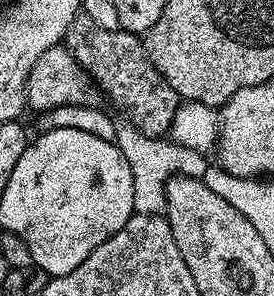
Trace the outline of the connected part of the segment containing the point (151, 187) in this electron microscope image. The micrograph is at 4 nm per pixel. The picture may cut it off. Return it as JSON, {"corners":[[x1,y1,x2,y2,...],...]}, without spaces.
{"corners":[[122,123,116,128,115,142,125,156,134,178,134,205,137,213,163,216,167,212,166,183,176,176,201,178,204,175,206,167,203,152,184,148,169,138,150,138,133,125]]}

